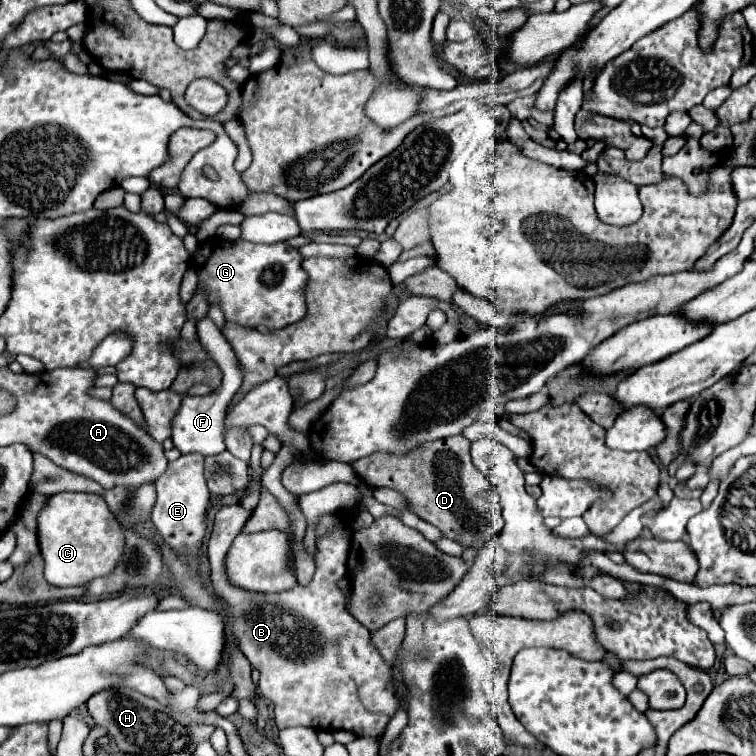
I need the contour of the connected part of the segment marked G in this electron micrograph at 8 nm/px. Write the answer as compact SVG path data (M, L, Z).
M210 238L202 242L192 256L192 268L198 274L198 288L206 292L208 304L218 304L224 312L228 322L236 322L246 328L256 326L268 326L272 330L286 328L294 322L300 322L306 316L306 300L304 300L304 288L308 282L308 274L302 268L302 256L298 248L292 248L286 242L278 244L254 244L248 240L222 240L222 238Z

